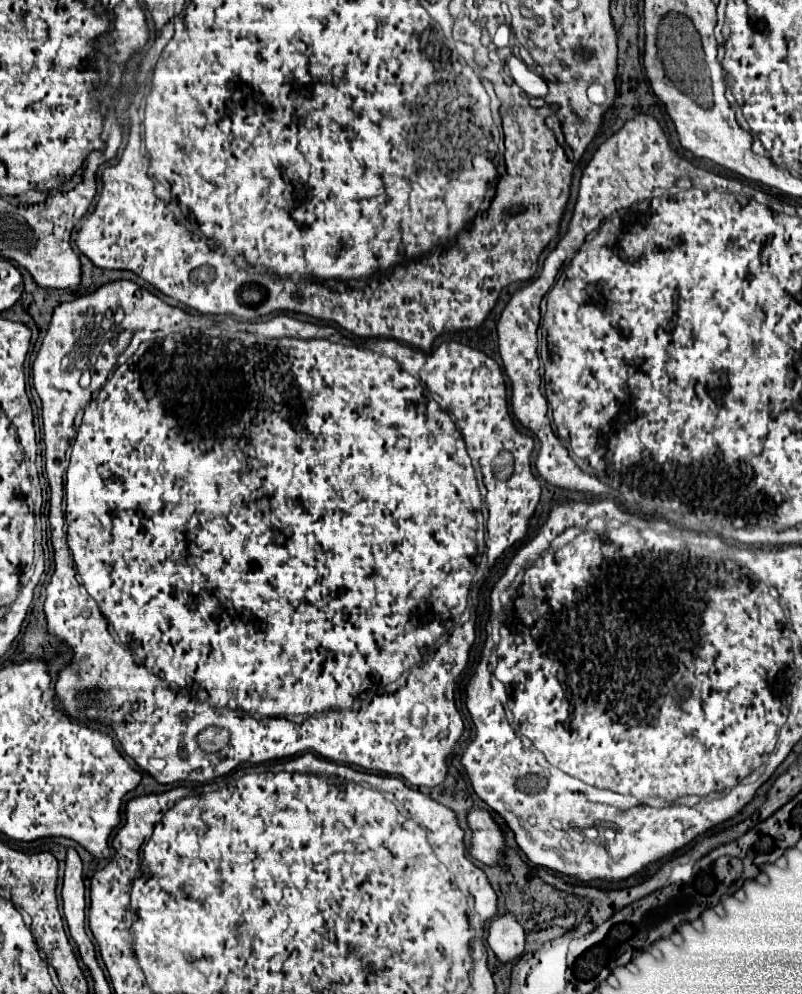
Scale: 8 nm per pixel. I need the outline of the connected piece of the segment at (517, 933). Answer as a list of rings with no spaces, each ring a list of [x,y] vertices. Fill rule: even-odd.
[[[512,914],[492,920],[488,930],[488,946],[494,950],[500,962],[512,962],[524,952],[526,934]]]

